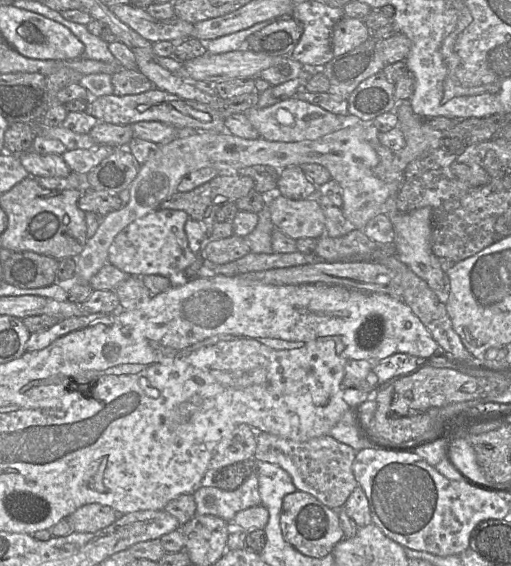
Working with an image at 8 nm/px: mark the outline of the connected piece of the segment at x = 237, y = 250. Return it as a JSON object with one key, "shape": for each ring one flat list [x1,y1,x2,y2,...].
{"shape":[[234,234,228,238,208,241,196,255,201,255,202,258,216,264,225,264,242,258,250,252,244,237]]}

